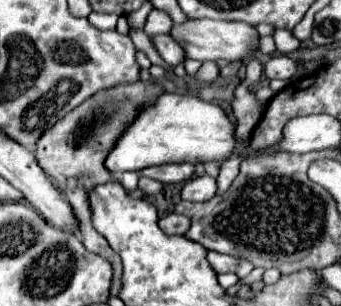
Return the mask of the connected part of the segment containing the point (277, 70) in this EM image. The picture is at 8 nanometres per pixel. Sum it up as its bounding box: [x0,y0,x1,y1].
[264,56,298,80]

